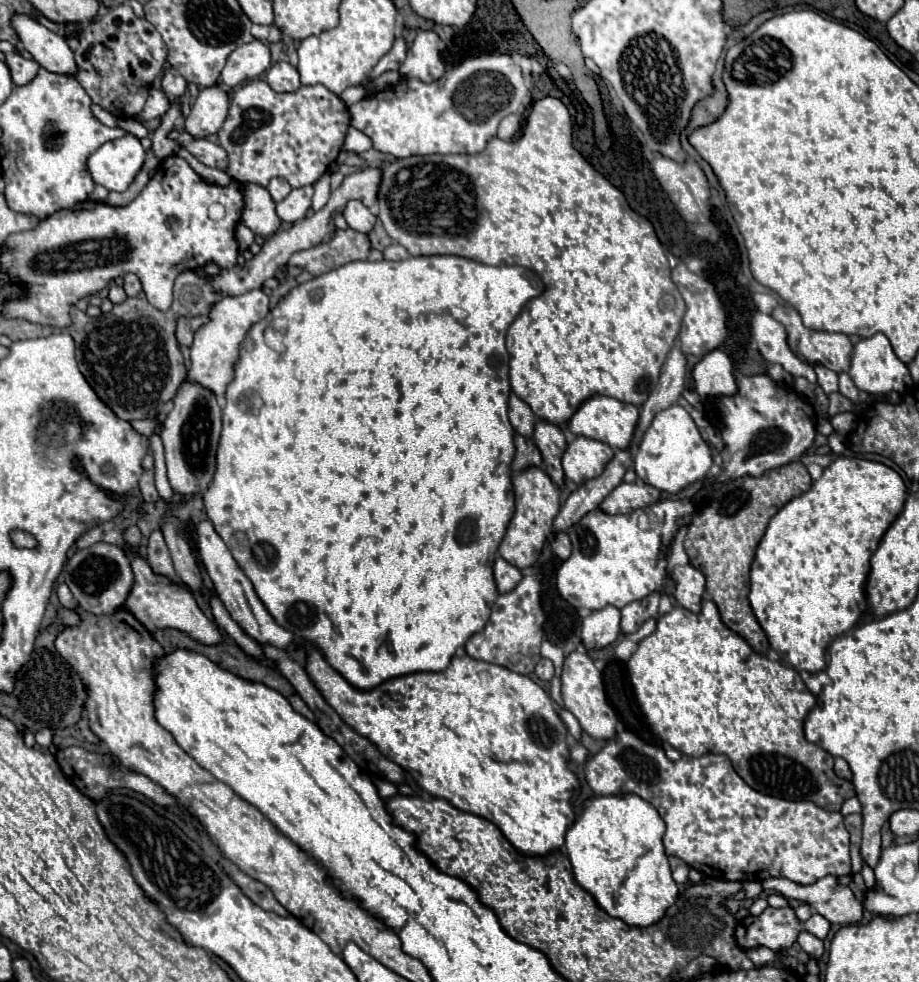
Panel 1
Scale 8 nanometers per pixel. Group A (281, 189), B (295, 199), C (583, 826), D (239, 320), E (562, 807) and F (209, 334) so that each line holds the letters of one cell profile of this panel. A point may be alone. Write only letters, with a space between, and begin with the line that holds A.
A
B
C
D F
E

